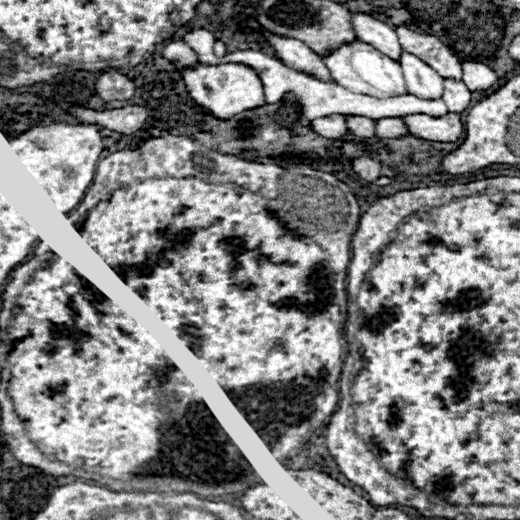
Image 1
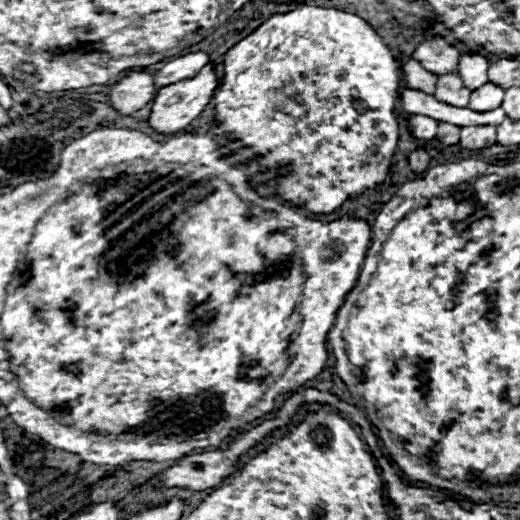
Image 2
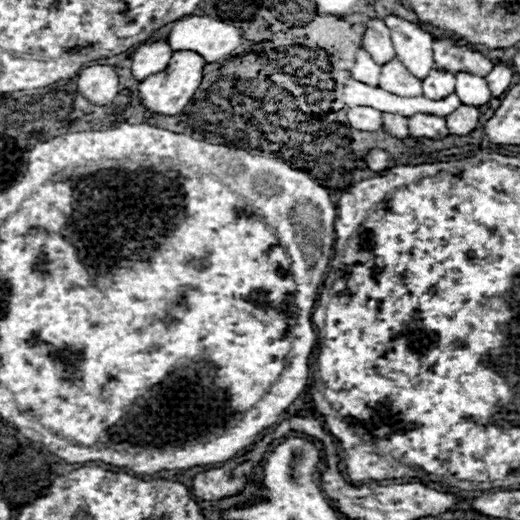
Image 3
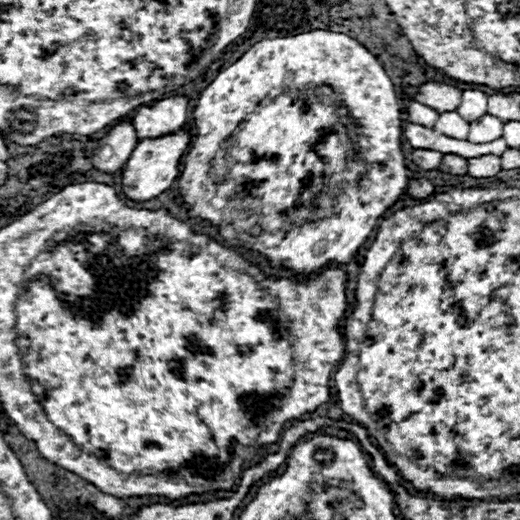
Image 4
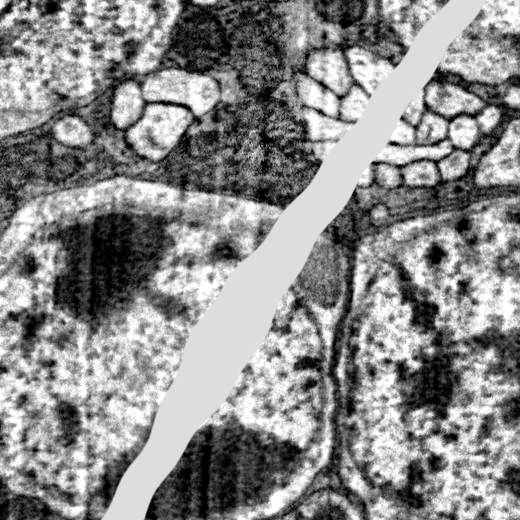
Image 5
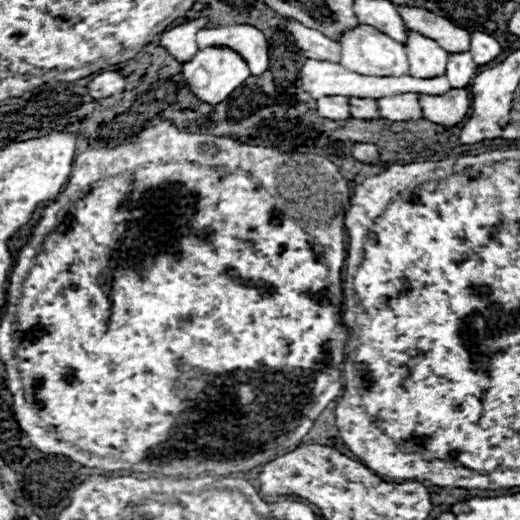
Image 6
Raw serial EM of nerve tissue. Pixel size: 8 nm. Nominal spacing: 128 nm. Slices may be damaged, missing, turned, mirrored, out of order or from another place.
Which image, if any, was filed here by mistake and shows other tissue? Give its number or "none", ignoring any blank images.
none

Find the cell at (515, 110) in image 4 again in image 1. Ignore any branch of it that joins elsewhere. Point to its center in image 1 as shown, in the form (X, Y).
(431, 50)

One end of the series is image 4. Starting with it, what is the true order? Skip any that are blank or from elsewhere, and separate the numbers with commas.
4, 2, 3, 5, 6, 1

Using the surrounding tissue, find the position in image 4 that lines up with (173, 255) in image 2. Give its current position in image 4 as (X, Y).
(165, 293)

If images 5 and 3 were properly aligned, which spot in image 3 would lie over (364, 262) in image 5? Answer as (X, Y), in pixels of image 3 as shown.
(350, 203)

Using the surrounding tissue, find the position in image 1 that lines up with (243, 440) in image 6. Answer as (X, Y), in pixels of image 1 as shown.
(221, 468)

